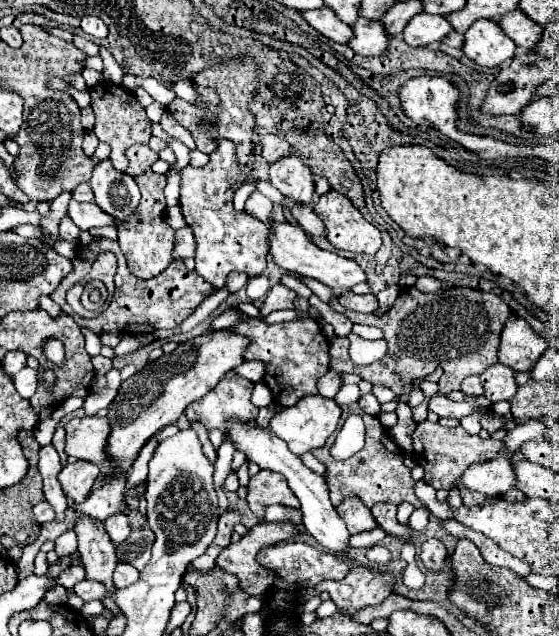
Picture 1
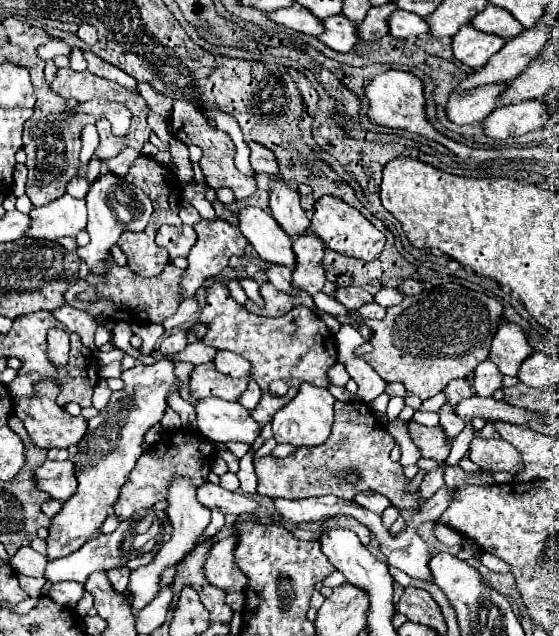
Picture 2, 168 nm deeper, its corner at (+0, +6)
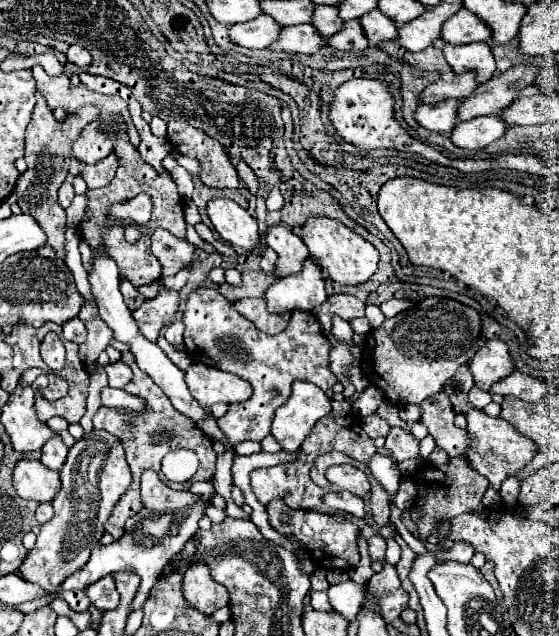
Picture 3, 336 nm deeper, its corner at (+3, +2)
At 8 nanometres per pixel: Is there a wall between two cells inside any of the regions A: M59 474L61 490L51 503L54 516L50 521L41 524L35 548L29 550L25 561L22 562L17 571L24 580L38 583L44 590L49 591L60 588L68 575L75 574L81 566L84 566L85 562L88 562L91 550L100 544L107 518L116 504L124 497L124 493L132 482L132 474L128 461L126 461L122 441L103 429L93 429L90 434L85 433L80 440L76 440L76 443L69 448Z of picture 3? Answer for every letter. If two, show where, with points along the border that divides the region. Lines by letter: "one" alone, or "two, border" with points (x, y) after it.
A: one

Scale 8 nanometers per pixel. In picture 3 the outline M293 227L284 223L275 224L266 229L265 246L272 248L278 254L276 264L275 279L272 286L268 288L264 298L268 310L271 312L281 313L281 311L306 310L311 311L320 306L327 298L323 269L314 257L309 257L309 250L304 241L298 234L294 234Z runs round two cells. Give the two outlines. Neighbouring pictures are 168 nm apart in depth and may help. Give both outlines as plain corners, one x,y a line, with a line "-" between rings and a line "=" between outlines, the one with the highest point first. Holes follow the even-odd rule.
284,223
275,224
266,229
265,246
272,248
278,254
275,277
280,278
299,272
301,262
309,258
309,250
293,227
=
309,257
301,262
299,272
275,278
263,297
271,312
311,311
329,298
325,283
323,269
314,257

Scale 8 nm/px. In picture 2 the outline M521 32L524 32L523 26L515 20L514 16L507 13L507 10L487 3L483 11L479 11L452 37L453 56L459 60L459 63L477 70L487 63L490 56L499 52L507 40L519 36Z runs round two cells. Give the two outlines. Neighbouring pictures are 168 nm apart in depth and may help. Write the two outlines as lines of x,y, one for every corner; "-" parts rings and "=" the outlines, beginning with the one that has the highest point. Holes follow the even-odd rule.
487,3
484,10
479,11
468,23
476,30
481,30
486,34
495,34
506,41
524,32
523,26
515,20
514,16
507,13
507,10
490,3
=
469,23
464,24
452,37
453,56
459,63
477,70
487,63
490,56
499,52
505,42
495,34
486,34

